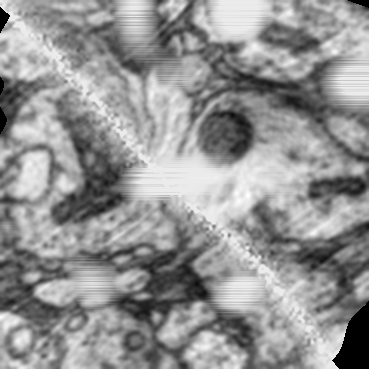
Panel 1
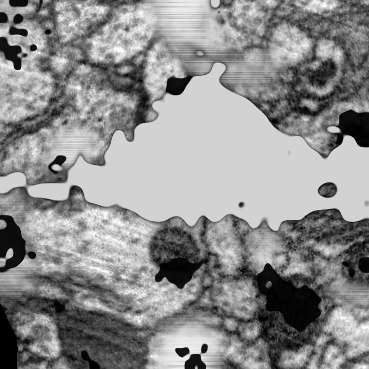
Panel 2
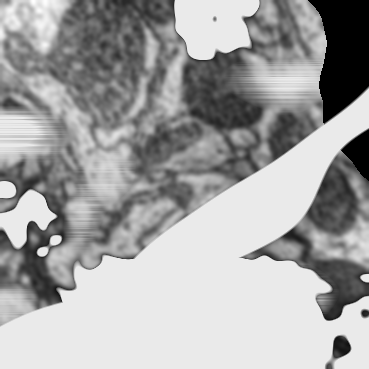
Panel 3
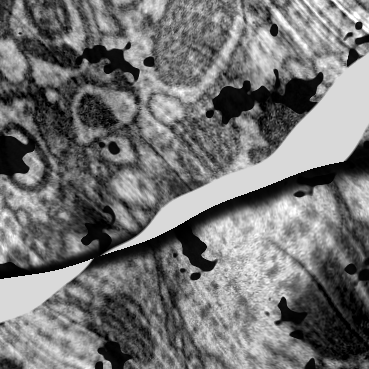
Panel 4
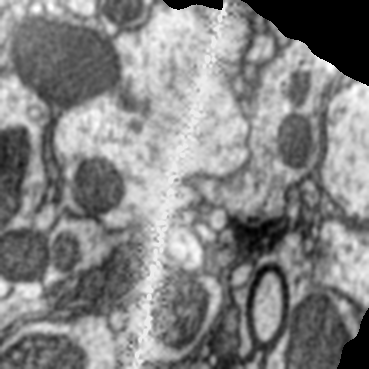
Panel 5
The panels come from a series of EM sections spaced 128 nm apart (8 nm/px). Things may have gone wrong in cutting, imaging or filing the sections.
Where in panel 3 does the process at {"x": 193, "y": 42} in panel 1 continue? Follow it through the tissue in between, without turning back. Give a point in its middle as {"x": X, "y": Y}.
{"x": 242, "y": 137}

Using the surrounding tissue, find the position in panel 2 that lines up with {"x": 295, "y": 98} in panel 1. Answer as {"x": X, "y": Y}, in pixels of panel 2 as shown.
{"x": 138, "y": 313}

